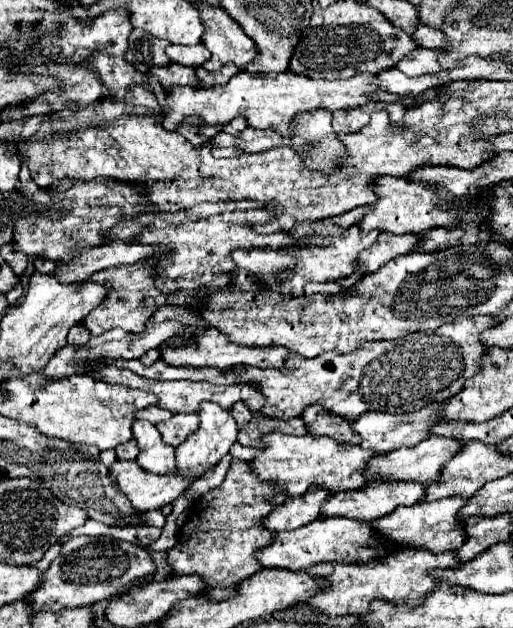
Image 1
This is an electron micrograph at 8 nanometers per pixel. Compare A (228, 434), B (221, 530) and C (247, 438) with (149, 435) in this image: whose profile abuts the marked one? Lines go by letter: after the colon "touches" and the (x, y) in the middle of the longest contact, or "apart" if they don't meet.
A: touches (175, 459)
B: apart
C: apart

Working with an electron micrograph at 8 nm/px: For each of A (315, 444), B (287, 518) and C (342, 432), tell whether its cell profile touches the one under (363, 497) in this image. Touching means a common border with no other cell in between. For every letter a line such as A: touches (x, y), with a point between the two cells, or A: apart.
A: touches (353, 489)
B: touches (324, 502)
C: apart

